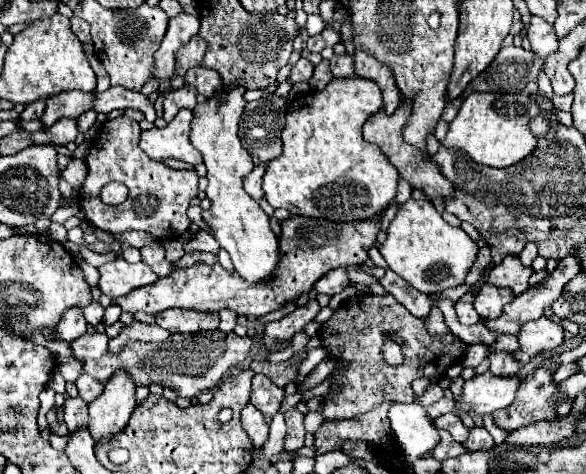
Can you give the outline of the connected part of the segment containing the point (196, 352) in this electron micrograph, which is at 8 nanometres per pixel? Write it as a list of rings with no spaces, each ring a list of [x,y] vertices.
[[[209,330],[197,334],[171,334],[167,342],[129,342],[117,354],[105,352],[99,360],[93,362],[91,358],[85,358],[81,360],[81,364],[83,370],[99,382],[107,382],[107,378],[111,378],[117,368],[123,368],[129,372],[131,380],[137,386],[149,386],[155,382],[173,388],[179,396],[197,398],[201,392],[215,390],[229,370],[241,368],[243,362],[249,358],[251,348],[253,338],[249,336],[241,338],[235,332],[225,334],[221,330]]]

